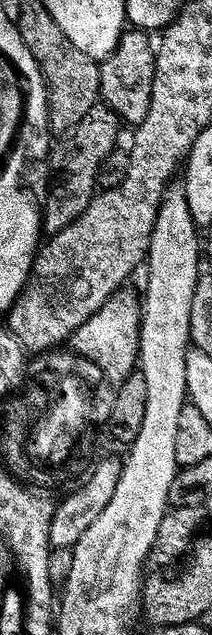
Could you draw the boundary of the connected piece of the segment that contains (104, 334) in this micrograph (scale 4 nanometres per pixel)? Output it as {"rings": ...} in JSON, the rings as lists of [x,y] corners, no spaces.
{"rings":[[[128,288],[119,289],[113,294],[106,304],[99,310],[99,312],[86,322],[72,337],[72,345],[75,350],[84,358],[94,360],[101,366],[103,372],[108,378],[108,384],[111,391],[120,390],[122,384],[135,373],[139,361],[140,352],[140,311],[142,309],[139,297],[134,293],[124,290]]]}

